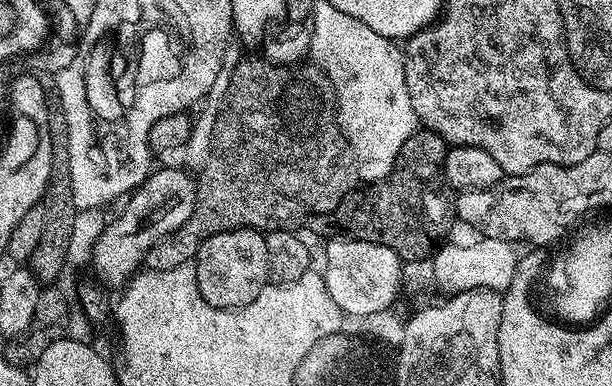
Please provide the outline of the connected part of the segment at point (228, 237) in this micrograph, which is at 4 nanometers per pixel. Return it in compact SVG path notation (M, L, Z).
M251 227L217 233L209 237L205 245L201 245L194 257L193 266L197 273L201 297L205 297L209 305L222 311L232 311L235 307L249 305L249 301L253 301L257 293L261 293L261 289L269 283L271 270L267 236Z

